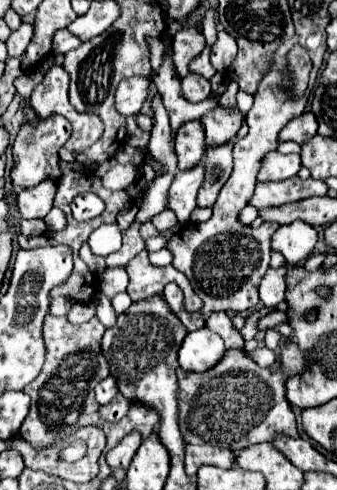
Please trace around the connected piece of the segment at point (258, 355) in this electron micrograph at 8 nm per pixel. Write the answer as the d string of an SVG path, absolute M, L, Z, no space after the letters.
M256 348L250 352L250 358L260 366L260 368L272 368L272 364L276 362L276 354L272 350L264 348Z

